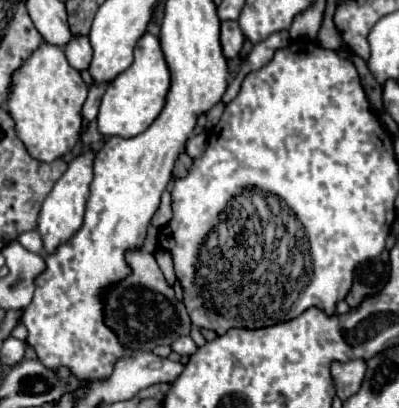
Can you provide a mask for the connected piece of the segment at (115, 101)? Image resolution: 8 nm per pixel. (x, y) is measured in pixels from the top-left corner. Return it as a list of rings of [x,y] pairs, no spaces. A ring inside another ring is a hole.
[[[143,34],[135,46],[135,60],[133,64],[121,72],[105,90],[99,116],[97,116],[97,128],[103,136],[121,136],[121,138],[133,138],[145,132],[153,118],[161,112],[161,106],[165,102],[165,94],[169,90],[169,68],[165,66],[165,58],[161,54],[157,36]]]

